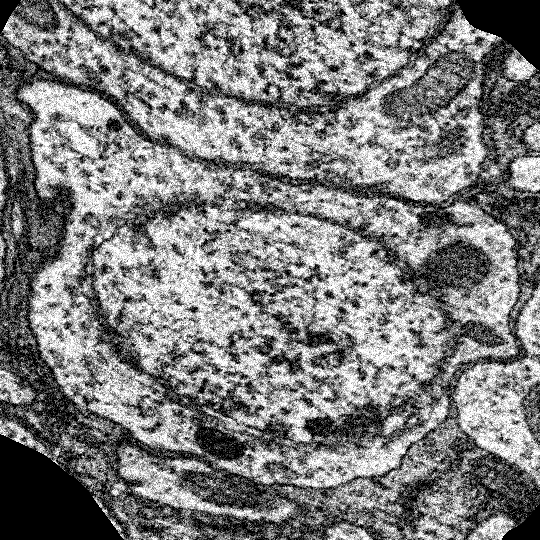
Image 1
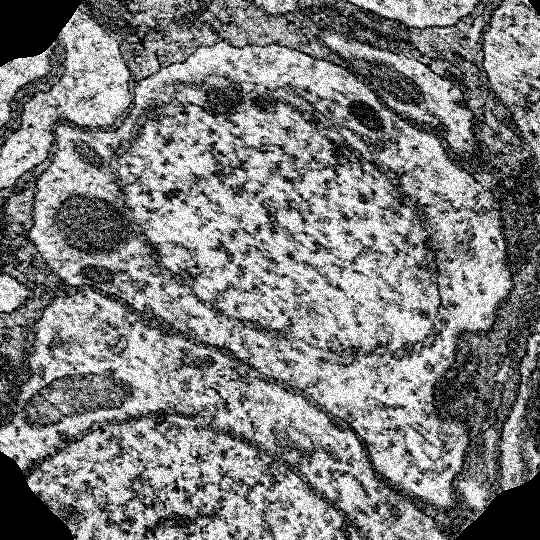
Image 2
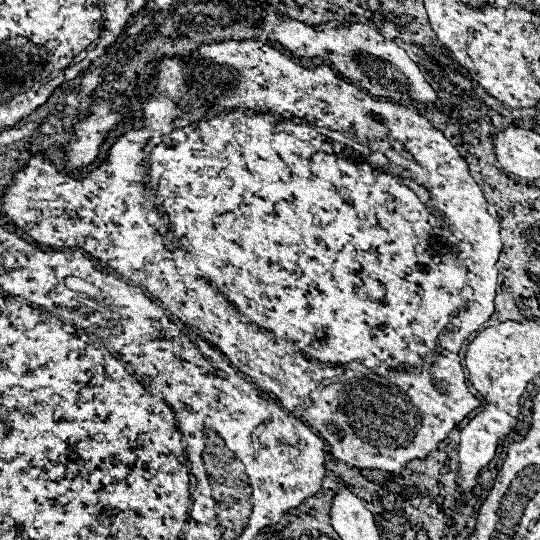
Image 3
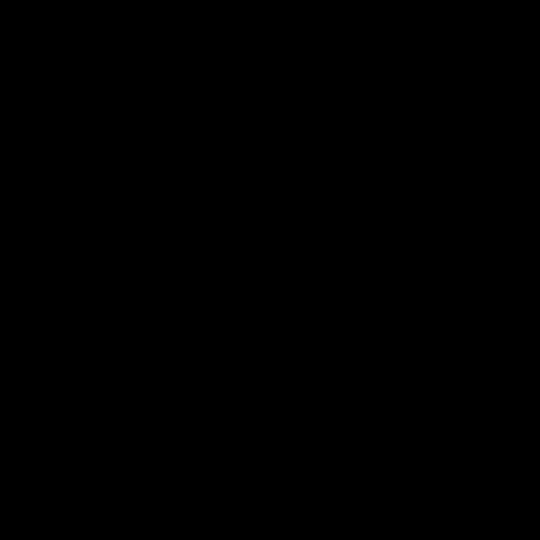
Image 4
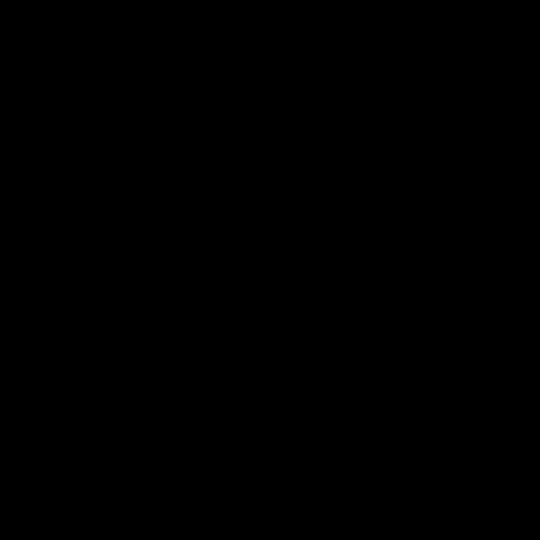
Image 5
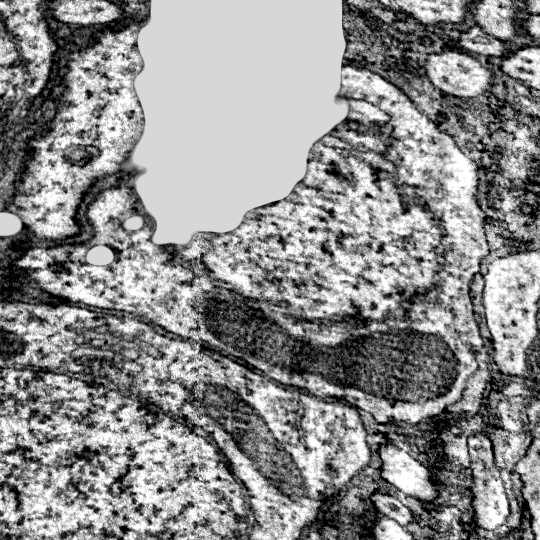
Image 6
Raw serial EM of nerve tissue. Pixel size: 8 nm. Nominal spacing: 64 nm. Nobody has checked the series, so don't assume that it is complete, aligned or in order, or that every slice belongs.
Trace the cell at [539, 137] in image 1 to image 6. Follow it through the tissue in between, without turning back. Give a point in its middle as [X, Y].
[388, 505]

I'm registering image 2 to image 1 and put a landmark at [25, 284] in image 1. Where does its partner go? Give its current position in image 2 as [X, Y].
[508, 323]

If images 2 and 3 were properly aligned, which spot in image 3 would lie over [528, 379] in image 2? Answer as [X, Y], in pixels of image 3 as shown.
[68, 75]

